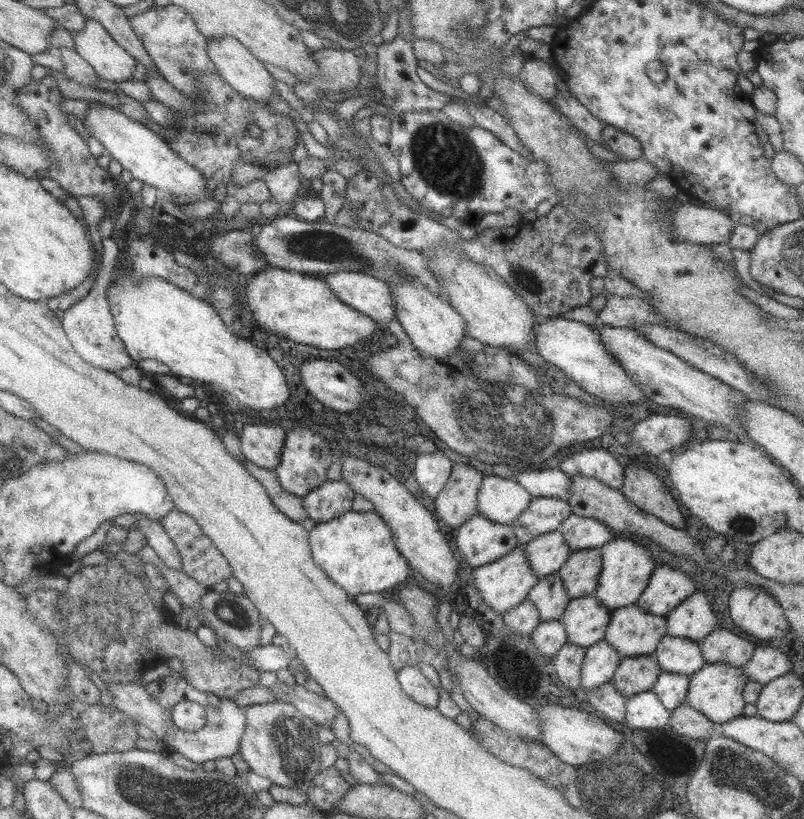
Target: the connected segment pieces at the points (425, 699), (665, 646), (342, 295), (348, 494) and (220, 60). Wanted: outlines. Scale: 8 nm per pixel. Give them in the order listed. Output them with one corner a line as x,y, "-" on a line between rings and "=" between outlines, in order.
405,666
397,670
397,677
403,692
422,706
435,708
440,700
440,687
434,686
416,666
=
668,634
660,639
653,654
662,671
674,674
693,675
707,663
699,641
=
340,270
324,274
330,291
344,304
370,316
380,328
394,320
394,301
390,285
363,272
=
327,480
317,490
303,497
303,504
312,520
323,523
353,510
355,495
345,481
=
218,36
208,39
207,52
218,70
221,78
224,79
236,91
246,96
258,100
258,102
266,102
272,100
272,96
276,94
276,79
272,77
270,72
264,68
264,64
254,54
244,47
242,43
233,36

